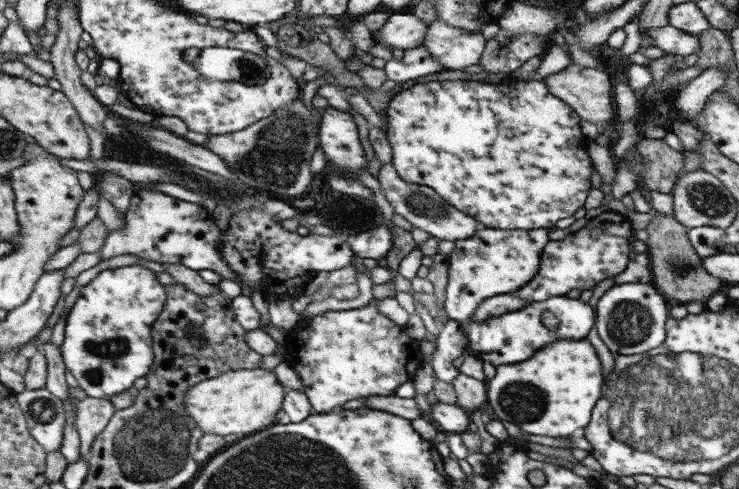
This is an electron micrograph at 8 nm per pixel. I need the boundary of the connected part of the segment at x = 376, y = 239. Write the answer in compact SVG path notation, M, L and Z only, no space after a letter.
M382 224L369 232L347 236L347 245L359 261L364 258L379 261L387 256L391 248L391 237L389 229Z

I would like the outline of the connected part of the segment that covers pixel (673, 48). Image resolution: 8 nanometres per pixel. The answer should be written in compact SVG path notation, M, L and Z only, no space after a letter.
M671 25L659 28L648 28L644 34L662 51L686 57L692 52L699 51L699 41L696 35L687 34Z

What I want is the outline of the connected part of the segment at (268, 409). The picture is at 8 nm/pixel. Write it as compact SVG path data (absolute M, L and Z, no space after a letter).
M239 369L193 384L187 388L182 401L186 415L204 433L242 437L264 430L276 422L275 414L280 409L285 392L287 390L281 386L272 370Z

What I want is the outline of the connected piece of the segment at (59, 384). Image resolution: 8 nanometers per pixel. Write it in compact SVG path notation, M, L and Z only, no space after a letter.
M43 343L38 347L46 360L46 378L44 389L52 396L60 398L61 402L71 401L69 396L69 387L67 386L63 370L64 362L60 355L60 349L51 343Z

